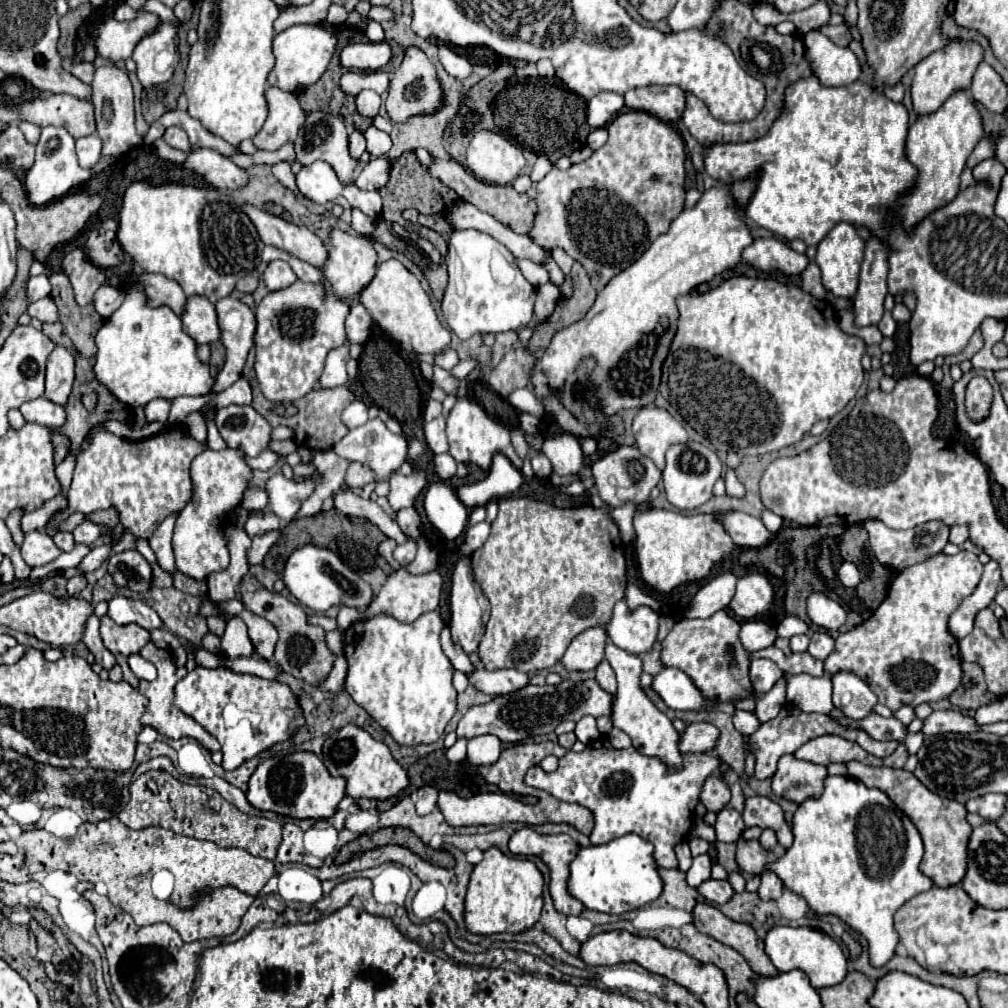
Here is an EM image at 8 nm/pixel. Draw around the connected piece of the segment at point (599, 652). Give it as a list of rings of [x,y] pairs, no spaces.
[[[591,627],[571,641],[561,663],[571,671],[595,669],[603,661],[605,645],[607,645],[607,631],[603,627]]]

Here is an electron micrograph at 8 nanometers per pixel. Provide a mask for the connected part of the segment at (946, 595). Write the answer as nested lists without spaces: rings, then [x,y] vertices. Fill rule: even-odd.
[[[959,551],[957,555],[937,553],[903,569],[893,579],[889,595],[879,609],[865,623],[835,639],[835,649],[825,659],[825,673],[855,673],[871,687],[879,703],[891,711],[903,705],[917,707],[945,699],[961,683],[959,647],[947,629],[947,619],[975,591],[981,575],[983,563],[971,551]]]

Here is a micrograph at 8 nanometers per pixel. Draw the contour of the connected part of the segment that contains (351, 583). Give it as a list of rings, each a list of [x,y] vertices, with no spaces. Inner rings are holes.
[[[313,543],[295,549],[283,569],[283,583],[291,591],[291,595],[313,611],[327,611],[333,605],[349,605],[363,611],[367,603],[371,603],[371,587],[353,571],[349,569],[331,549],[317,547]],[[325,563],[329,563],[329,573],[325,571]]]

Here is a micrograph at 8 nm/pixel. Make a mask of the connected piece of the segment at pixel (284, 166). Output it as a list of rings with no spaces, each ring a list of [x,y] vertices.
[[[279,161],[277,165],[275,165],[275,171],[273,171],[273,175],[287,187],[287,189],[291,189],[297,197],[303,197],[301,193],[299,193],[299,189],[297,189],[297,183],[295,183],[295,173],[291,171],[291,163],[287,163],[287,161]]]

